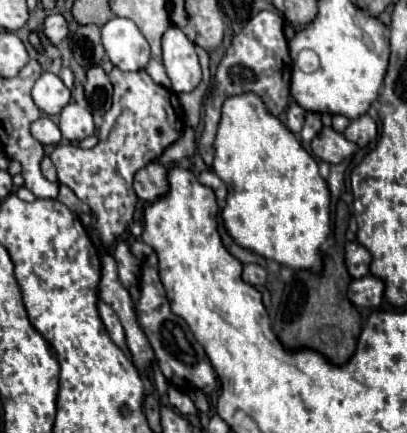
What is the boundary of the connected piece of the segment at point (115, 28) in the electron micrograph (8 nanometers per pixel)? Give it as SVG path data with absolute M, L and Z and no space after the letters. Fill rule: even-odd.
M114 16L108 24L104 24L102 44L110 62L124 72L144 70L148 66L150 46L138 26L128 18Z

